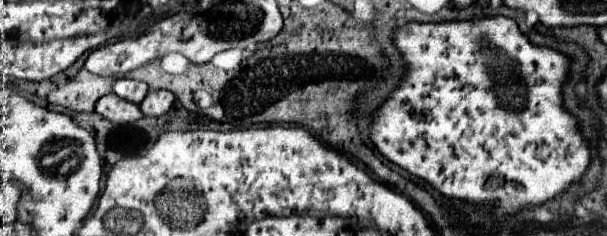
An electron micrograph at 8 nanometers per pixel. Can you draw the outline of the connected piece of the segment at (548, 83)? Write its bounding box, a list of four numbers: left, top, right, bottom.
[371,16,589,216]

